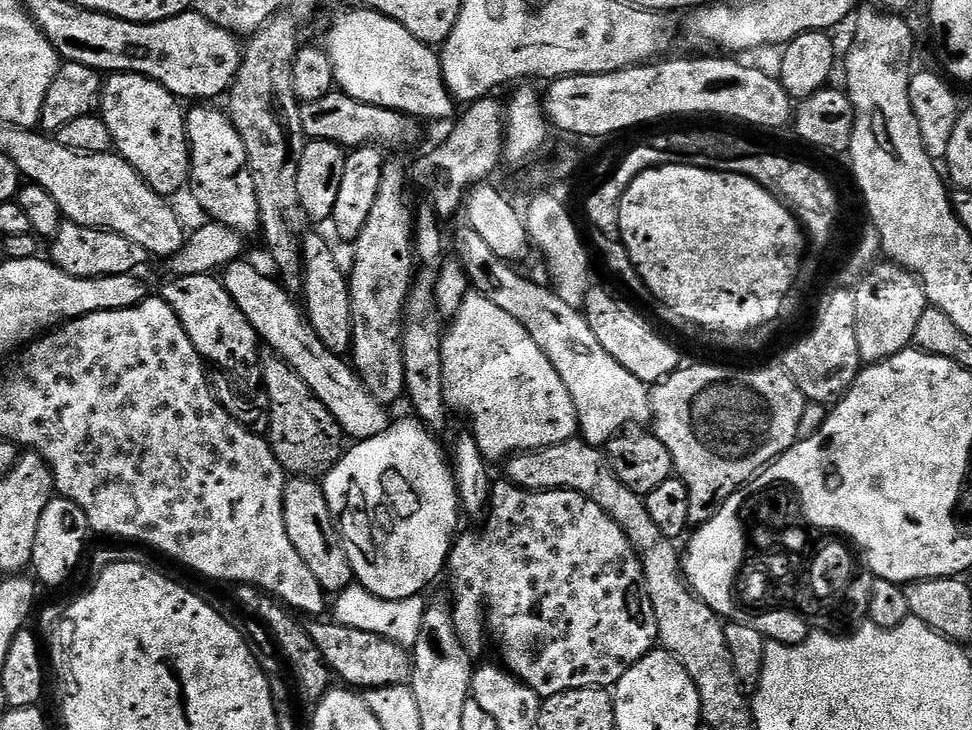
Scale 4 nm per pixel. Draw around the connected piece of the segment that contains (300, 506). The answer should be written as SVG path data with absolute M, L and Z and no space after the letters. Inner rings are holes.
M292 476L284 485L284 517L286 534L290 534L294 550L298 550L302 562L310 566L324 593L339 594L347 590L354 583L350 558L344 549L344 539L340 537L336 519L326 502L323 483L307 476Z

